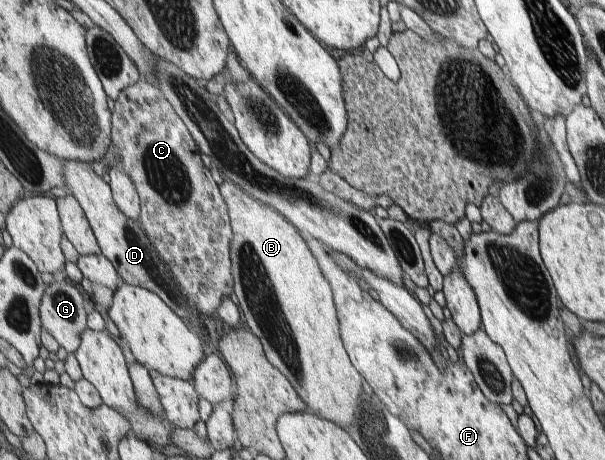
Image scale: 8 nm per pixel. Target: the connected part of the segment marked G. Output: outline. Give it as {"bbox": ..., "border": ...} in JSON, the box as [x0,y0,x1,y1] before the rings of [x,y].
{"bbox":[42,278,90,354],"border":[[[63,278],[60,283],[53,282],[46,289],[42,299],[42,324],[69,353],[74,354],[81,345],[83,332],[88,328],[88,312],[90,310],[88,296],[81,286]]]}

